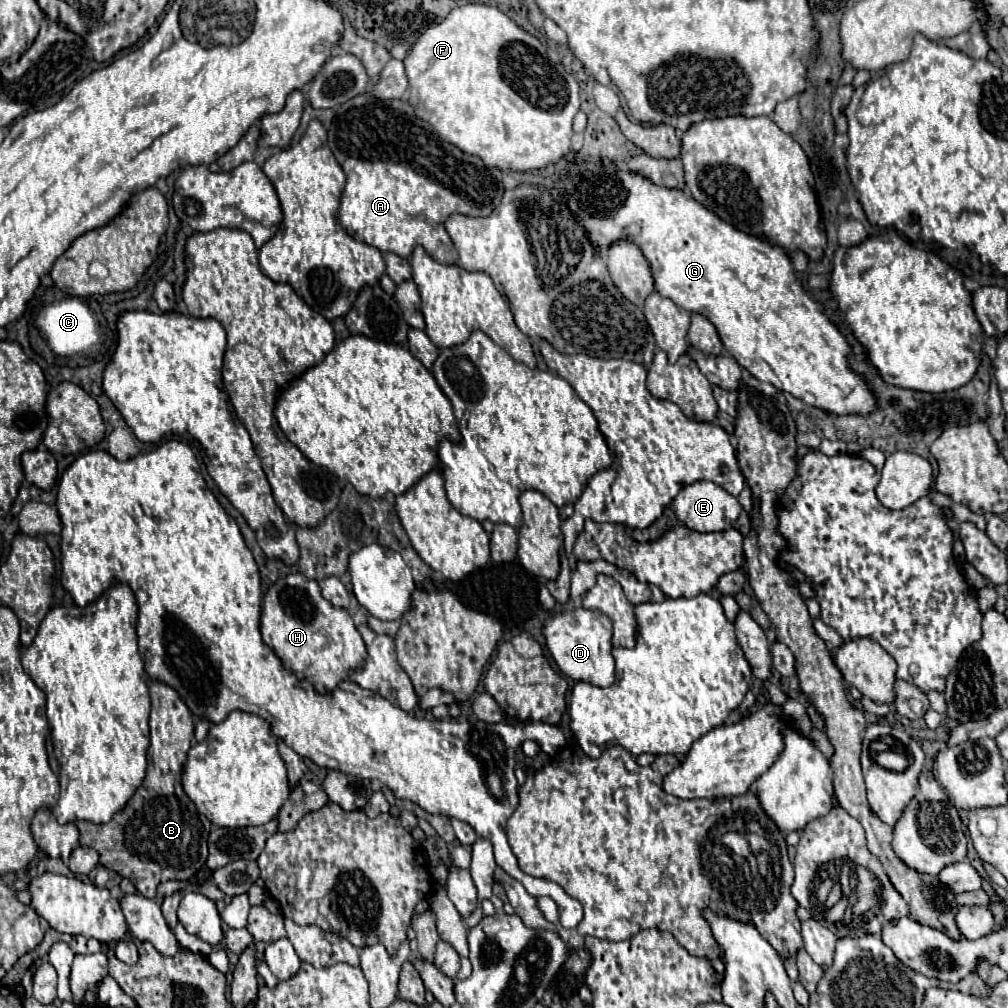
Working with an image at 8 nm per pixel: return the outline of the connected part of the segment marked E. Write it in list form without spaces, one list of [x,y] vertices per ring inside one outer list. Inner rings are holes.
[[[700,480],[700,482],[684,486],[674,498],[671,507],[678,520],[696,532],[722,532],[728,528],[736,528],[742,536],[750,532],[750,518],[740,506],[740,502],[714,482]]]

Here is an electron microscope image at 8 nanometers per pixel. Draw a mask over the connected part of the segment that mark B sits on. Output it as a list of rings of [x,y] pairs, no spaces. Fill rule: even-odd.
[[[150,682],[150,748],[148,770],[142,786],[134,792],[128,804],[114,814],[106,824],[80,820],[80,844],[98,850],[100,864],[128,878],[136,890],[146,896],[156,896],[156,886],[166,880],[188,880],[204,866],[208,848],[210,822],[202,820],[196,806],[188,800],[180,786],[180,772],[186,762],[186,752],[192,746],[194,722],[180,694],[164,682]],[[132,818],[132,822],[130,822]],[[130,826],[130,846],[126,846],[126,828]]]

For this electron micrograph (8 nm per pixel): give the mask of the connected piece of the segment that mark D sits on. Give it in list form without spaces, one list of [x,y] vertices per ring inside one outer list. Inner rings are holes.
[[[574,608],[570,612],[550,616],[542,634],[546,638],[546,648],[552,654],[558,668],[572,680],[590,682],[594,686],[610,686],[614,682],[614,660],[612,660],[612,622],[606,614],[598,610]]]

